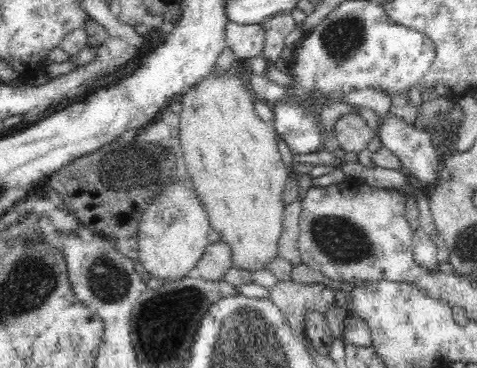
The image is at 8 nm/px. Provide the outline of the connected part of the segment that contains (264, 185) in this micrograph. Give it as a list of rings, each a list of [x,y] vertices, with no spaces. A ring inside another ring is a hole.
[[[230,72],[214,78],[208,74],[198,84],[191,85],[182,94],[182,114],[179,124],[181,156],[185,170],[194,183],[198,198],[202,201],[210,229],[222,237],[219,242],[209,243],[202,259],[189,276],[204,280],[222,280],[230,268],[236,267],[253,273],[267,270],[268,265],[279,257],[280,236],[283,230],[285,205],[283,190],[291,169],[286,168],[278,151],[274,124],[260,120],[254,111],[254,91],[244,82],[242,72]]]

